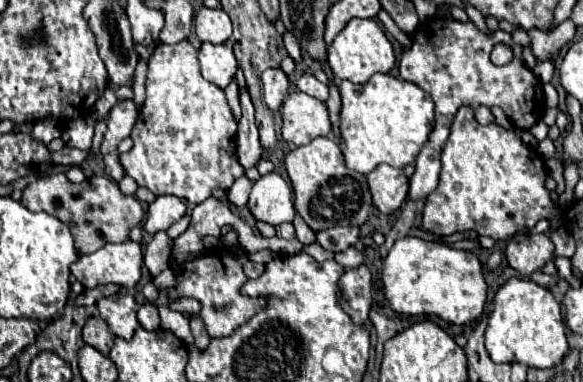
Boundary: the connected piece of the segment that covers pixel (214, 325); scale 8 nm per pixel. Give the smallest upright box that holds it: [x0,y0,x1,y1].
[168,246,266,338]

